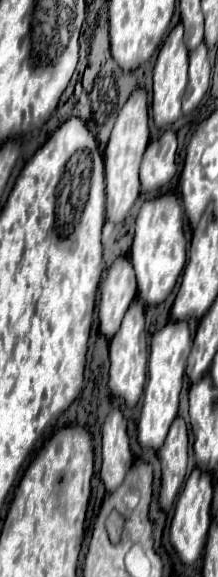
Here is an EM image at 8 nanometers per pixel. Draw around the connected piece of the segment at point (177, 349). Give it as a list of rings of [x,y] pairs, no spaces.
[[[167,322],[161,330],[151,334],[151,350],[147,364],[147,384],[143,392],[143,408],[137,424],[137,438],[141,446],[159,450],[163,446],[163,438],[177,416],[179,408],[179,392],[183,388],[183,372],[187,366],[187,356],[191,350],[191,332],[187,322]]]

